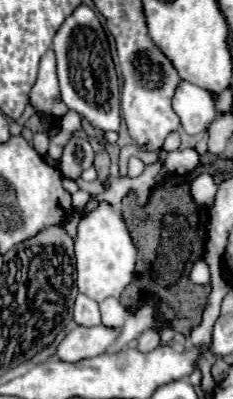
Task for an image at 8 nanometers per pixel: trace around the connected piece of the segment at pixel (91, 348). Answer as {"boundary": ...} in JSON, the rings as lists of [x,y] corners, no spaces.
{"boundary":[[[103,324],[91,328],[77,326],[63,338],[57,348],[57,354],[63,362],[79,362],[85,358],[93,358],[105,354],[105,350],[117,340],[117,336],[117,328],[107,328]]]}

